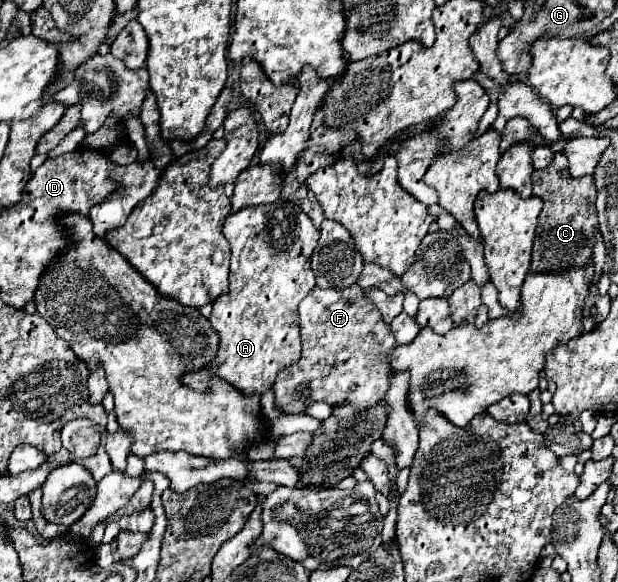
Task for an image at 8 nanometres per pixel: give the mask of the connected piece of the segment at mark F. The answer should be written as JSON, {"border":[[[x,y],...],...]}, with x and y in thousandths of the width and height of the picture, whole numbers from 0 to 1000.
{"border":[[[573,488],[566,495],[508,495],[482,529],[485,540],[485,567],[489,567],[489,615],[456,636],[443,660],[447,698],[463,711],[492,711],[492,704],[508,691],[531,694],[566,694],[576,701],[592,701],[621,684],[631,667],[631,632],[625,622],[628,605],[641,595],[638,577],[631,574],[631,560],[612,546],[602,519],[589,509],[589,498]]]}

